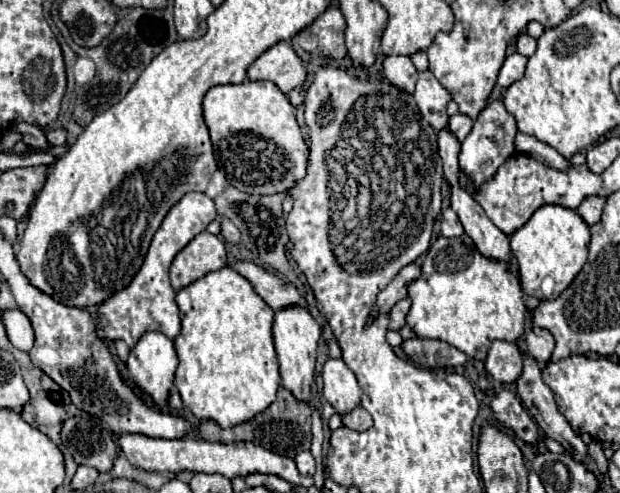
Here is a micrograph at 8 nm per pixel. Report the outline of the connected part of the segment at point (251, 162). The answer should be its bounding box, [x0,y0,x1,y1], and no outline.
[203,81,307,195]

